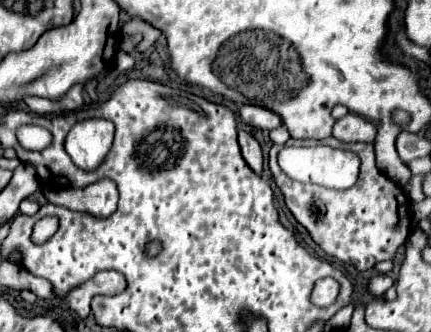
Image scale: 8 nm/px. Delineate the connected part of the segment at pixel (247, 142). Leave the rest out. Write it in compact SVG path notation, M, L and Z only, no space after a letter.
M245 130L239 132L239 146L241 146L241 154L245 158L245 162L249 164L249 168L255 174L261 174L263 168L263 154L261 154L261 146L259 142Z

